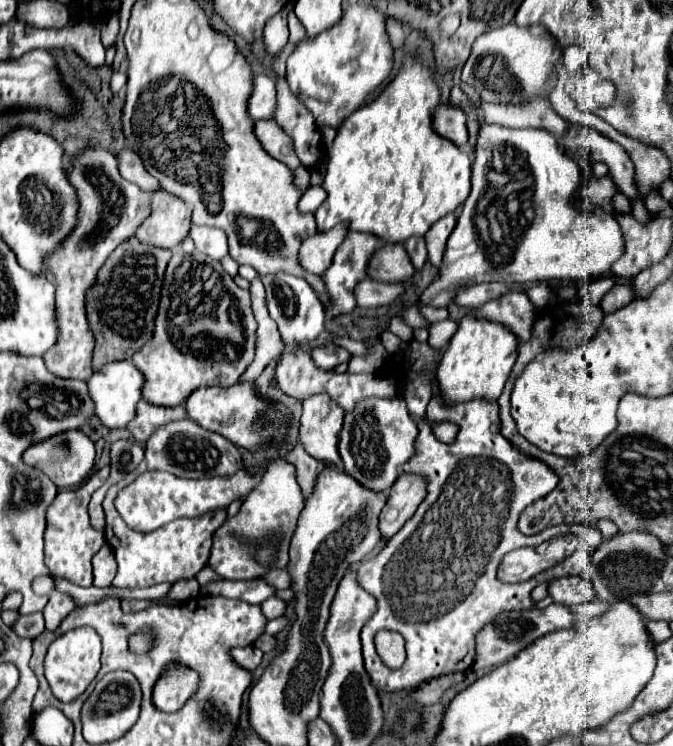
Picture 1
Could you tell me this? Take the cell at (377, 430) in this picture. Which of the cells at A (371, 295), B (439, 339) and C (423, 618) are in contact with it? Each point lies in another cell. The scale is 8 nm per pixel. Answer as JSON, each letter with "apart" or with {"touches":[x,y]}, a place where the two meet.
{"A":"apart","B":"apart","C":{"touches":[414,444]}}

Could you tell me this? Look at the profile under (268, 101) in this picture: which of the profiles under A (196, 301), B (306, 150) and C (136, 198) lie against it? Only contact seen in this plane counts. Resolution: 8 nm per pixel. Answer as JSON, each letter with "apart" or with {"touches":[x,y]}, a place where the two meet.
{"A":"apart","B":{"touches":[277,98]},"C":"apart"}

